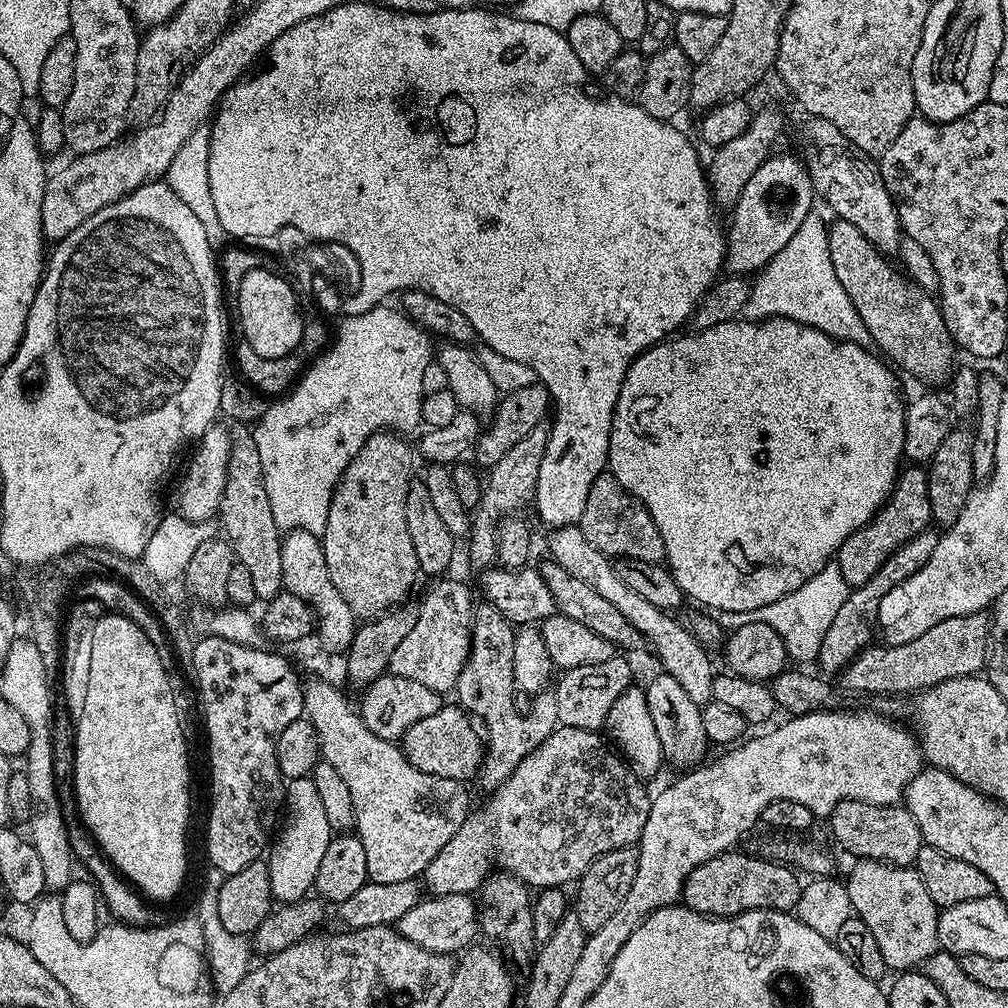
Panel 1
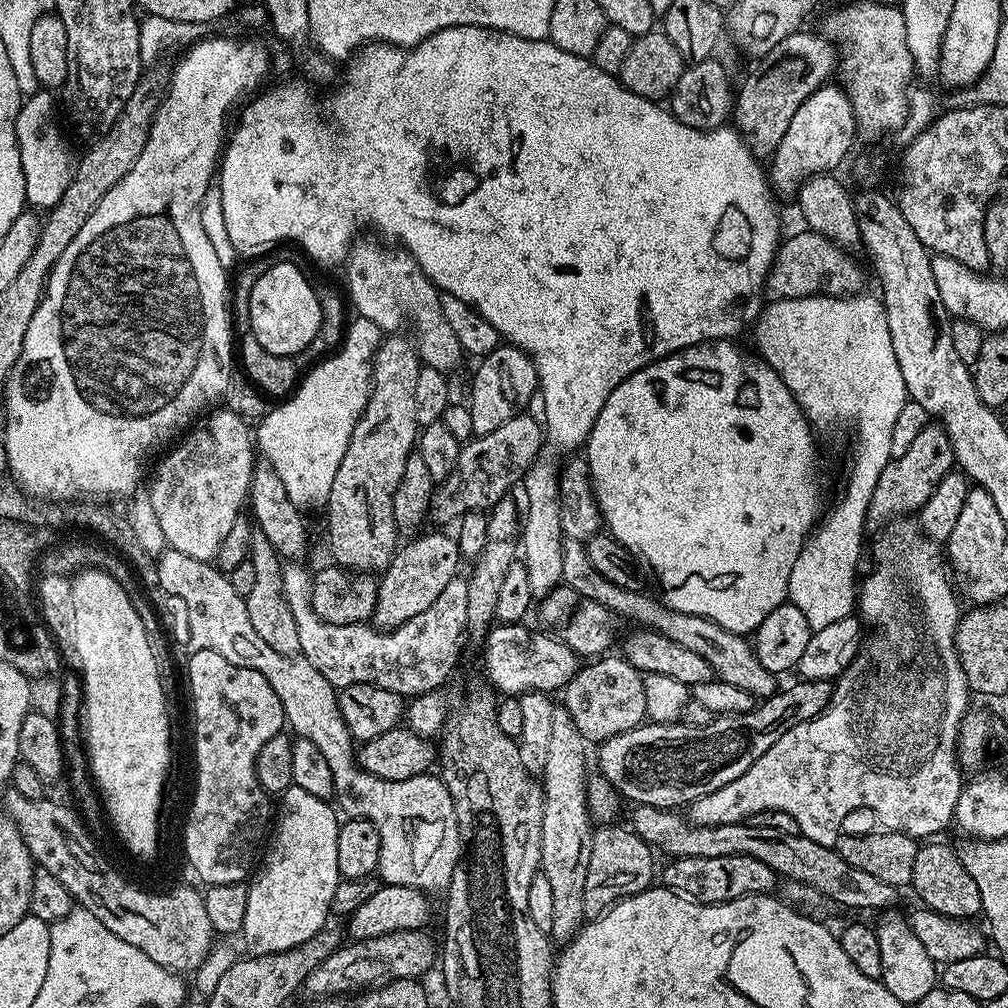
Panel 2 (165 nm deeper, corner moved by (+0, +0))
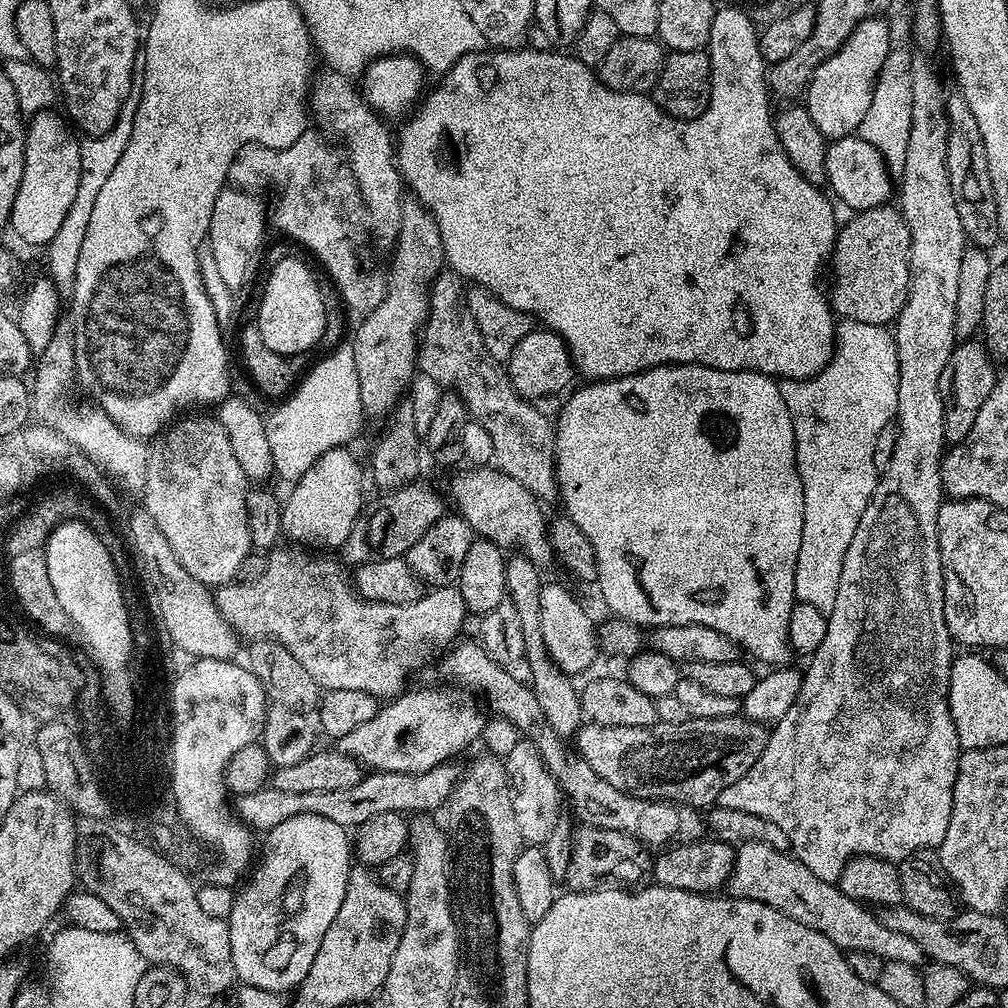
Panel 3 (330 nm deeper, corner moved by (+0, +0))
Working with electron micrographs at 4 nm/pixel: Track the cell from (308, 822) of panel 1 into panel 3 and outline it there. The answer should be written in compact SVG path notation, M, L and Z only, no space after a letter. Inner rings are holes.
M318 814L286 818L286 822L278 822L278 826L270 829L263 840L264 861L251 869L248 885L246 880L239 889L234 910L226 921L230 930L230 950L236 980L241 985L288 994L299 988L306 974L310 974L318 946L322 946L322 937L330 922L334 922L334 914L338 914L342 898L346 898L346 882L354 867L354 848L345 828Z

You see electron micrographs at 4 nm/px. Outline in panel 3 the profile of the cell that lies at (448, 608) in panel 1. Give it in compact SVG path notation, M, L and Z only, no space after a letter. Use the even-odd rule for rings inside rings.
M296 546L284 547L277 547L275 550L267 553L266 571L262 573L262 578L258 578L258 582L246 582L245 584L233 582L227 586L217 587L214 592L214 599L220 611L220 617L236 631L237 637L244 638L244 636L248 636L247 638L260 637L277 640L279 644L286 646L286 650L290 650L290 654L294 654L294 658L298 658L298 662L302 662L302 667L306 669L306 674L310 674L310 678L314 678L314 682L324 692L329 692L330 690L362 690L366 694L377 698L395 698L401 692L405 691L407 684L404 683L411 678L412 672L418 671L428 659L436 655L439 657L441 653L451 649L457 643L458 637L456 635L463 630L464 616L466 617L464 599L462 598L459 587L445 586L442 588L432 588L425 591L418 599L409 604L387 604L386 602L362 600L359 592L350 583L349 577L347 580L340 573L340 568L334 561L323 560L320 557L323 555L313 554L311 551L301 550Z

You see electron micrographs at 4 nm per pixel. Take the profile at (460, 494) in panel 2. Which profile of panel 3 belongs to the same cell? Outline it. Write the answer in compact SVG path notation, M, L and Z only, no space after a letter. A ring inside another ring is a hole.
M421 482L407 484L405 488L399 488L393 492L385 492L379 498L376 509L371 512L368 506L360 509L360 514L353 523L349 537L346 538L342 554L352 563L359 566L370 562L372 559L385 560L395 556L407 557L410 546L434 526L446 514L446 500L432 488L427 488Z

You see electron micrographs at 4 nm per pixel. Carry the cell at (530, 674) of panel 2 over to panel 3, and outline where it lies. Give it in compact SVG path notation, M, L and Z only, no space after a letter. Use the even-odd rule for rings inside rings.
M448 688L401 692L389 699L370 722L350 730L350 734L341 738L339 751L374 772L405 772L417 776L434 766L449 763L456 758L452 756L458 755L467 744L475 745L479 741L486 716L480 713L481 705L476 705L471 695L455 696L451 692L453 689Z

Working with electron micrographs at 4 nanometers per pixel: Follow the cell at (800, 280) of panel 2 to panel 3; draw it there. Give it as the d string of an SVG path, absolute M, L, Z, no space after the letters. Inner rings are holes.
M891 203L849 215L832 247L830 303L837 317L867 324L891 325L908 297L910 228L899 207Z

